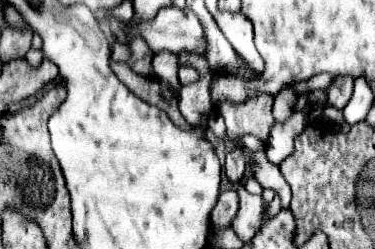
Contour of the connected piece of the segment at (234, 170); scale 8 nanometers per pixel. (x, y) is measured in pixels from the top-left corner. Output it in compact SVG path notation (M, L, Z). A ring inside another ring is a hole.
M235 148L233 152L227 154L227 160L225 160L225 174L231 182L237 182L243 178L243 172L245 172L245 160L243 160L243 152L239 148Z

